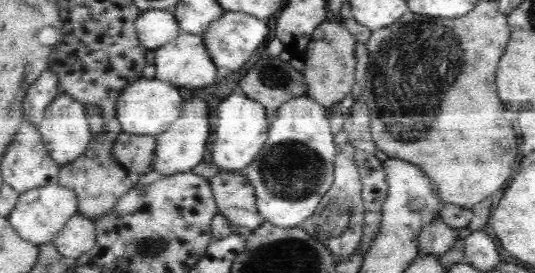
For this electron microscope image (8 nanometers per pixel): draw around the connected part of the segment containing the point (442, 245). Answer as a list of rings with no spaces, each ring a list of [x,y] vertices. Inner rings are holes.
[[[438,217],[427,225],[416,241],[418,241],[418,252],[424,255],[443,255],[459,238],[458,230],[453,230]]]

